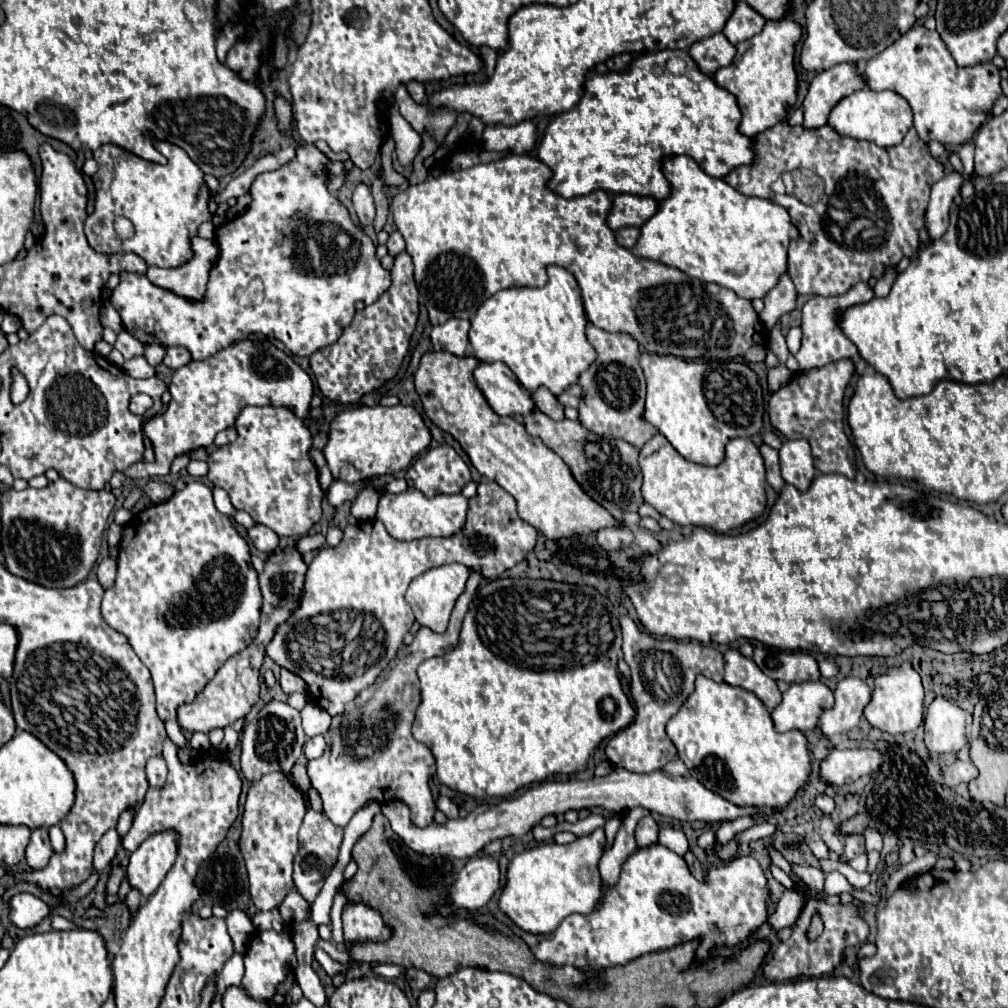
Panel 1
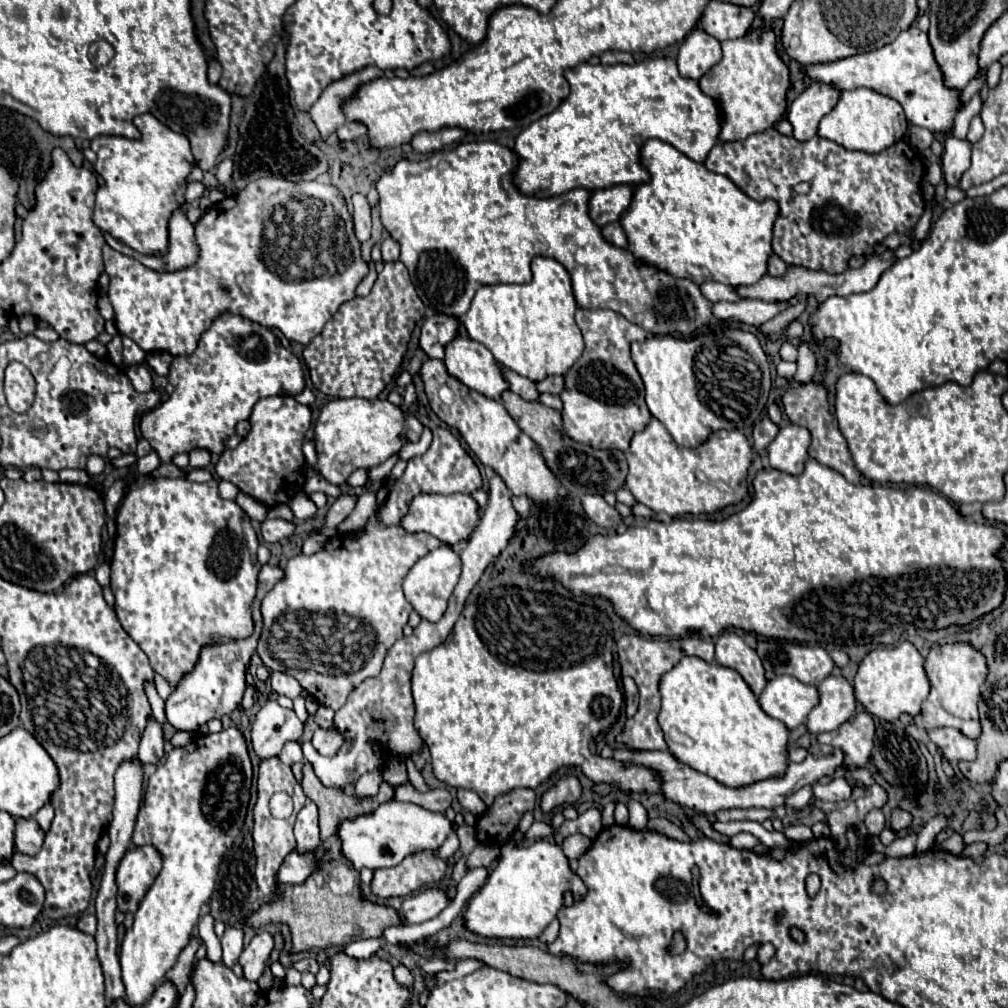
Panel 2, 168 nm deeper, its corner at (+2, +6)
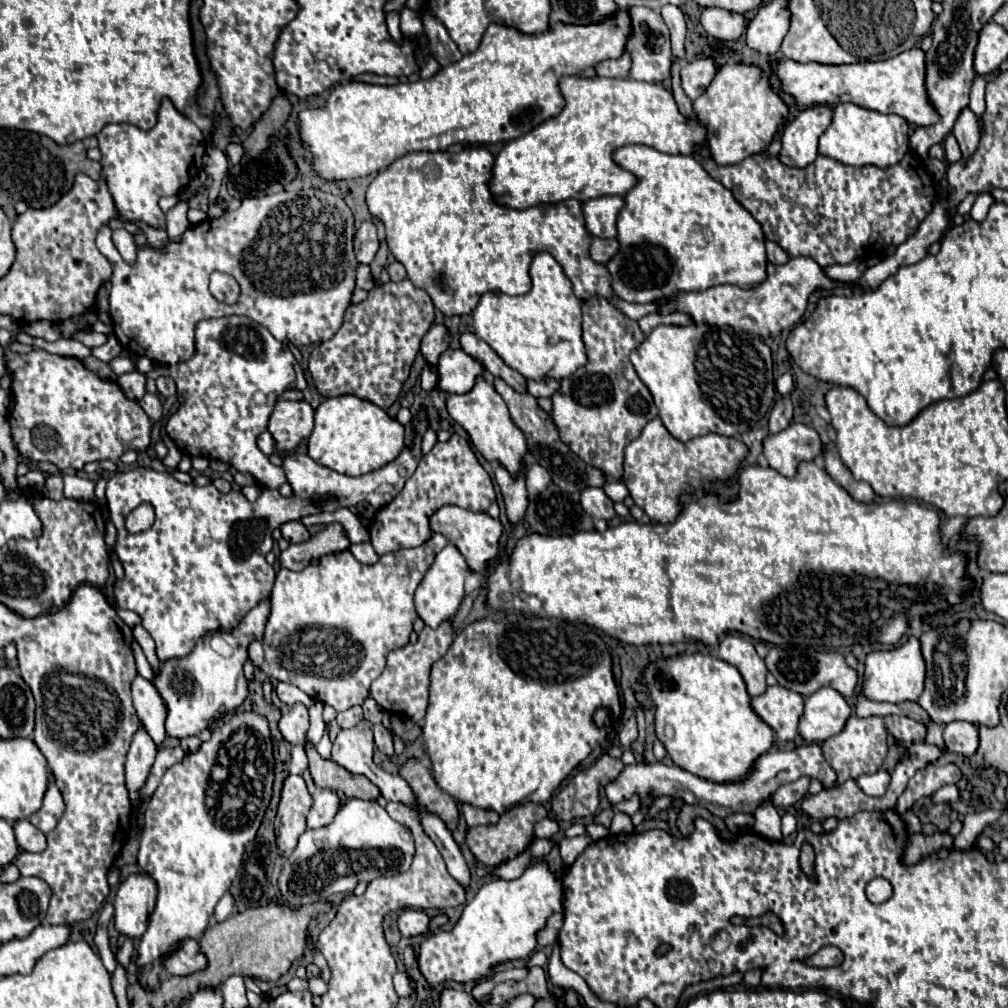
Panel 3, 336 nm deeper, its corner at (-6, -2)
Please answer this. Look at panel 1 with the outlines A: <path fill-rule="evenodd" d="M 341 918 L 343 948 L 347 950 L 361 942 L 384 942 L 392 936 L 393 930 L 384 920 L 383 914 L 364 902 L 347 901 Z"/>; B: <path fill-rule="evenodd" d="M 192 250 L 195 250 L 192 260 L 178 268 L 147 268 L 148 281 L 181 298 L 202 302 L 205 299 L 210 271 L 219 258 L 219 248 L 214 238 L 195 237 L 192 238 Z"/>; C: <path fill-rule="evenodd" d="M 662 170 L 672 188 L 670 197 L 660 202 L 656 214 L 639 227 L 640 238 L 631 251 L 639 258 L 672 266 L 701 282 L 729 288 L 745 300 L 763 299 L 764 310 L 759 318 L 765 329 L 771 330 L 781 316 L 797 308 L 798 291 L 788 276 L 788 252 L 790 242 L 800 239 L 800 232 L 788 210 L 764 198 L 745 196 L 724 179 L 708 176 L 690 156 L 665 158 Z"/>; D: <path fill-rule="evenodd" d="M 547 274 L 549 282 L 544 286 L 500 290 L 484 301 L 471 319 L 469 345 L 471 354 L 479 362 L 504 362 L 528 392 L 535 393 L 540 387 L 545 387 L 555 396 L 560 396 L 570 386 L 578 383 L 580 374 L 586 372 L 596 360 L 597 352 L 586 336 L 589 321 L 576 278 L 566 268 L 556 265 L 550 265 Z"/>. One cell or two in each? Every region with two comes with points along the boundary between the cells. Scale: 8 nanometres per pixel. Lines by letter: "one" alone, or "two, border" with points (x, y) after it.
A: one
B: one
C: two, border (787, 273), (774, 285), (762, 298)
D: one

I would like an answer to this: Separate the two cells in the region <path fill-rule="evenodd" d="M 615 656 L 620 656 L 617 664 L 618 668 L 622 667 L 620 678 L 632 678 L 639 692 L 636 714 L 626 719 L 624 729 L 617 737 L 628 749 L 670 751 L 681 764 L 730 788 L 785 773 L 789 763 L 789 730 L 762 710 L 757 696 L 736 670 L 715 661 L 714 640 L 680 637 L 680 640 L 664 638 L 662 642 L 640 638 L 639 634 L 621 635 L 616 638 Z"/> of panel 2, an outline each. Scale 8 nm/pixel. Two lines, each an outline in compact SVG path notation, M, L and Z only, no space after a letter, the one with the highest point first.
M621 635L616 638L615 656L620 656L618 668L622 667L619 676L630 677L634 680L639 692L639 703L636 714L626 719L623 731L618 735L617 740L623 743L628 749L635 751L667 751L664 733L660 728L657 716L661 706L659 695L659 681L665 672L669 672L674 665L684 656L698 656L706 662L715 661L714 640L703 638L685 638L680 640L664 638L662 640L646 640L636 635Z
M684 656L660 678L659 695L661 706L657 721L664 733L667 751L681 764L730 788L785 773L789 763L789 730L780 720L771 718L762 710L757 696L736 670L721 666L716 661L706 662L698 656Z

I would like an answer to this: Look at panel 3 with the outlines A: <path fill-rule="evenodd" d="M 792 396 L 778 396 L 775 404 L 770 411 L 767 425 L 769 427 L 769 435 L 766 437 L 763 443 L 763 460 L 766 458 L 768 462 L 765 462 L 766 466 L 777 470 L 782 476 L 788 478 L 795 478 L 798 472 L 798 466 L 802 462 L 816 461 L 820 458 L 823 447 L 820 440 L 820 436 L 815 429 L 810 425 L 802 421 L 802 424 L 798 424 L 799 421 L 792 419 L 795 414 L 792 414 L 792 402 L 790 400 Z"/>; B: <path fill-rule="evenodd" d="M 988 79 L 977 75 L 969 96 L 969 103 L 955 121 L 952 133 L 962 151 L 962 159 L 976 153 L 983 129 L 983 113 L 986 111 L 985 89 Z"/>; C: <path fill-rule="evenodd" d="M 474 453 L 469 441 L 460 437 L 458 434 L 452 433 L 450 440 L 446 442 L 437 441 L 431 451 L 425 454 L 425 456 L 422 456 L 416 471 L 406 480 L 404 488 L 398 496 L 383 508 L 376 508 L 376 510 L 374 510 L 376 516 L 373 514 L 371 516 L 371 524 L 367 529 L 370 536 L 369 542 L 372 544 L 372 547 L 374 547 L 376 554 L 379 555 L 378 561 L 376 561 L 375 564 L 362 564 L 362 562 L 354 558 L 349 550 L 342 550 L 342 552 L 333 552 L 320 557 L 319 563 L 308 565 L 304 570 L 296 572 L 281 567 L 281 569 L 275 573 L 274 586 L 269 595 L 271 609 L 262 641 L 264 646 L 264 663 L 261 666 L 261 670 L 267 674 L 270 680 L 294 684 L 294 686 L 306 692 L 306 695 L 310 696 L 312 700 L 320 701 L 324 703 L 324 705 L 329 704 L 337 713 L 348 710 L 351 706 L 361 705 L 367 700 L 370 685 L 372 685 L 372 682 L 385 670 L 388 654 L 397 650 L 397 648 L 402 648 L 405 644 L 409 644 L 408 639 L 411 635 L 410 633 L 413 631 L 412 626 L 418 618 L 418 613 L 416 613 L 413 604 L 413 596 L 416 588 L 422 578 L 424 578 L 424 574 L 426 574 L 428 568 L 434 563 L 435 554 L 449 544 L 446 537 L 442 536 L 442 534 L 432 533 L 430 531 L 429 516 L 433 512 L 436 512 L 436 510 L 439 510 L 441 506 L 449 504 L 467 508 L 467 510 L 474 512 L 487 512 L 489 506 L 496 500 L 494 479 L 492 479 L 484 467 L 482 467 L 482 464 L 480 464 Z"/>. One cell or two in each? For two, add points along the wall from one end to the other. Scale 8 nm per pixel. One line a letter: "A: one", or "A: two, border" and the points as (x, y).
A: two, border (793, 421), (784, 429), (769, 435)
B: two, border (966, 107), (975, 115), (977, 125), (981, 129)
C: two, border (433, 533), (419, 545), (401, 547), (395, 551), (379, 555)

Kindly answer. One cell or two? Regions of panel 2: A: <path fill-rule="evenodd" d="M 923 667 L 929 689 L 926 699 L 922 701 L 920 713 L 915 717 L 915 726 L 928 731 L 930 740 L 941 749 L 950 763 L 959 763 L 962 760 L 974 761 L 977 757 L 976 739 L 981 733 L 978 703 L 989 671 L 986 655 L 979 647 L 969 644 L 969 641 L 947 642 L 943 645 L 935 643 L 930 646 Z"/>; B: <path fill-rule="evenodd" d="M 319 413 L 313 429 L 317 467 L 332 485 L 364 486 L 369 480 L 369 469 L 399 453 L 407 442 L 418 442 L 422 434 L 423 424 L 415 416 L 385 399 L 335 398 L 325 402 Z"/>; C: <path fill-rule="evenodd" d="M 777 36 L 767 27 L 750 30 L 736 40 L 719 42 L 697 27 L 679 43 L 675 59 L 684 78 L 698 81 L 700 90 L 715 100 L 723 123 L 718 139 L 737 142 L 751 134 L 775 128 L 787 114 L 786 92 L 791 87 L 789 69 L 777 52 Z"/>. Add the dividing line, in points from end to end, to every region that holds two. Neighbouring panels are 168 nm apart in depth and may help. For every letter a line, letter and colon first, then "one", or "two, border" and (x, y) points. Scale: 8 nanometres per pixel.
A: two, border (928, 731), (934, 727), (950, 726), (960, 729), (966, 735), (975, 739)
B: two, border (368, 469), (363, 467), (355, 468), (345, 479), (345, 483)
C: two, border (721, 43), (721, 58), (698, 80)

